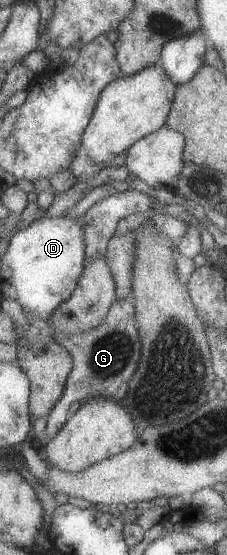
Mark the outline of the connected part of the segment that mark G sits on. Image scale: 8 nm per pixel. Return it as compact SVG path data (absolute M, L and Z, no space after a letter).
M117 298L110 306L104 322L100 322L91 330L74 335L55 335L58 342L70 355L72 367L69 371L61 398L48 412L45 434L53 438L60 426L70 417L69 404L71 402L83 403L92 398L119 400L127 392L127 380L135 370L135 364L140 357L140 338L136 328L134 307L131 302L119 301Z

